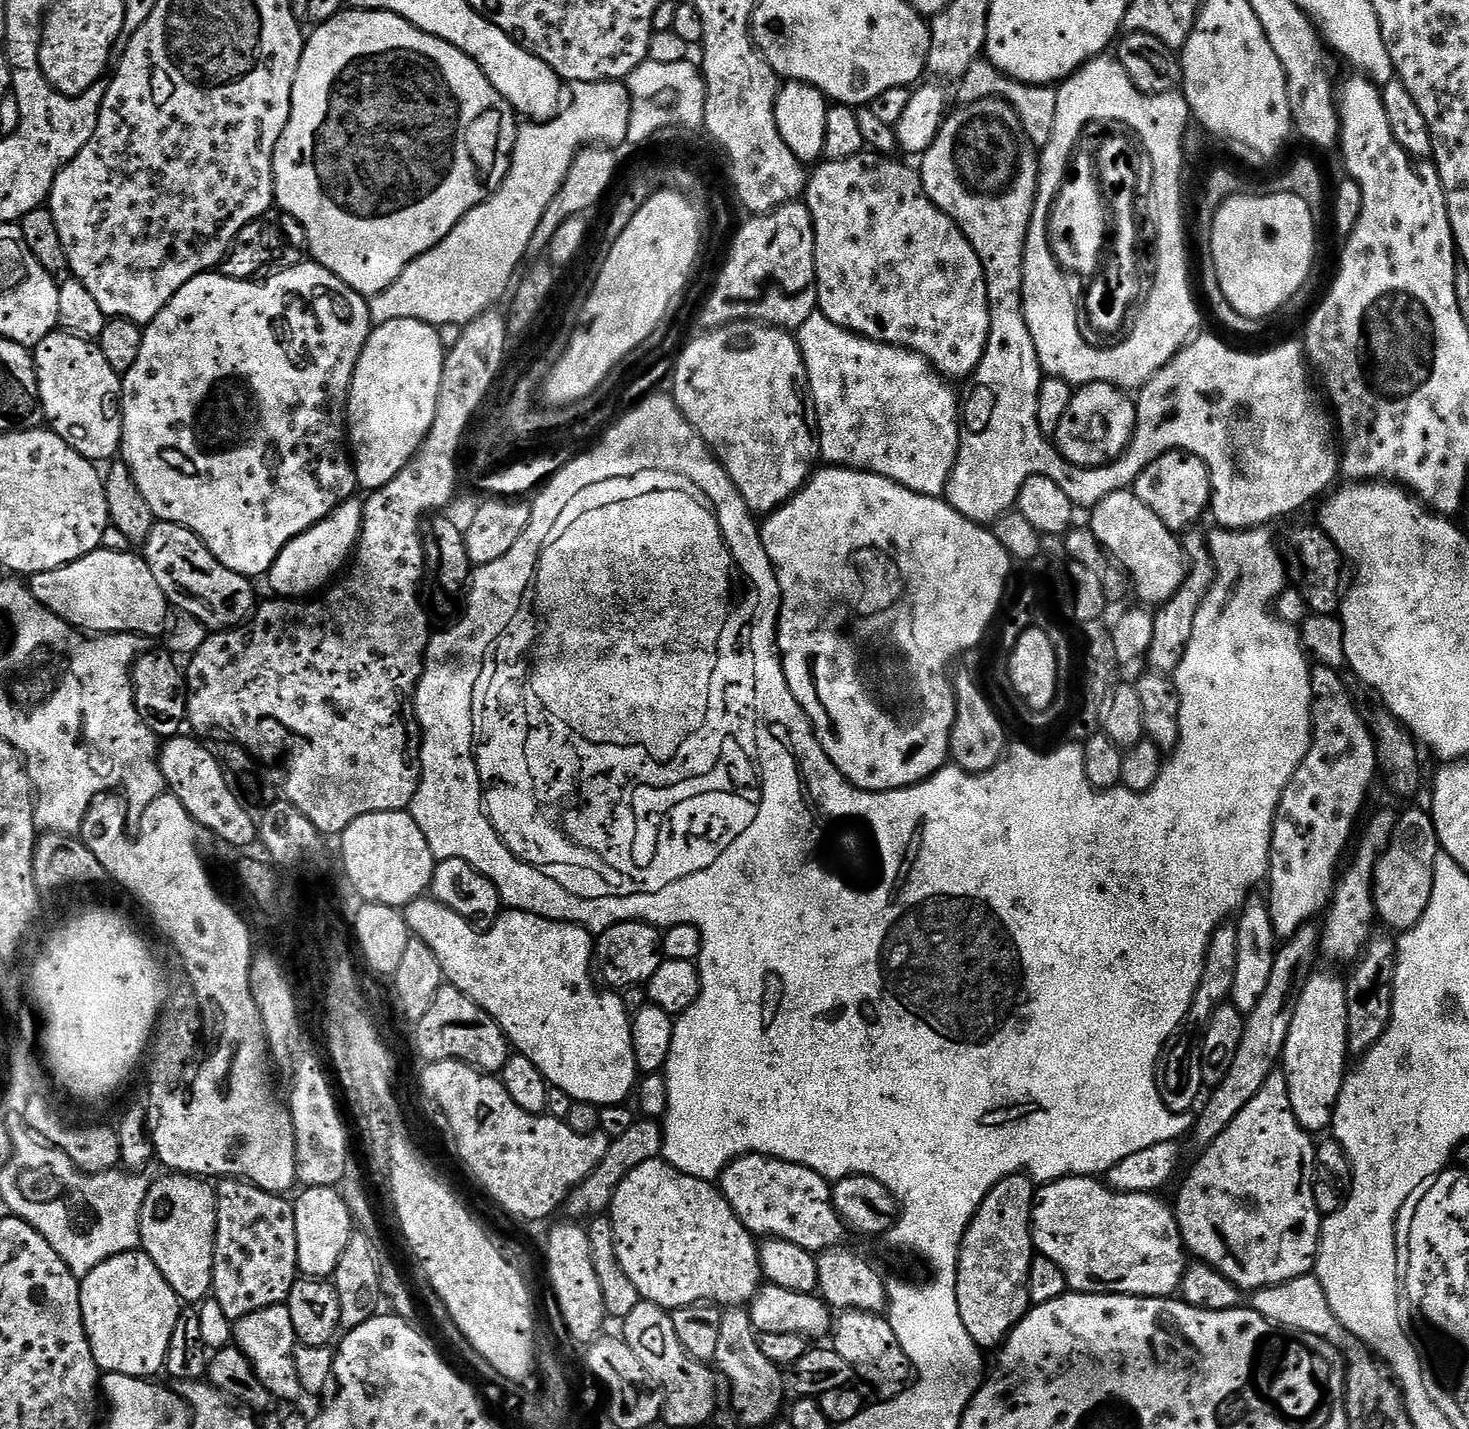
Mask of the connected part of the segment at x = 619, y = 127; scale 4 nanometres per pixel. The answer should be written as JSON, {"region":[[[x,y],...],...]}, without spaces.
{"region":[[[595,80],[585,84],[573,83],[569,88],[572,89],[569,92],[567,89],[566,103],[553,120],[528,122],[525,123],[525,128],[523,125],[517,131],[512,151],[512,165],[508,167],[508,173],[500,189],[486,202],[474,206],[474,210],[467,212],[456,223],[454,230],[446,234],[446,238],[439,240],[432,249],[414,262],[410,262],[406,270],[402,270],[402,274],[386,290],[368,300],[373,325],[395,320],[421,320],[424,324],[433,326],[441,326],[440,324],[463,326],[489,311],[495,305],[492,304],[495,300],[500,300],[503,296],[505,299],[518,269],[525,263],[524,256],[529,255],[530,238],[534,238],[534,230],[538,230],[538,222],[542,222],[546,206],[550,206],[554,194],[558,194],[580,150],[595,144],[617,146],[616,144],[628,140],[632,99],[628,93],[627,83]]]}

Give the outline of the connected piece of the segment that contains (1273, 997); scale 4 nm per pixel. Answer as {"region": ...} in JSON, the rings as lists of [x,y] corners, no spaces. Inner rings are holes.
{"region":[[[1308,922],[1297,929],[1292,936],[1287,937],[1277,947],[1274,966],[1270,970],[1270,980],[1266,982],[1266,990],[1262,990],[1262,998],[1258,998],[1258,1006],[1254,1006],[1252,1012],[1247,1013],[1242,1030],[1242,1042],[1238,1042],[1238,1054],[1234,1054],[1234,1062],[1230,1062],[1230,1070],[1226,1070],[1226,1078],[1218,1087],[1207,1093],[1208,1101],[1199,1109],[1200,1117],[1194,1120],[1194,1132],[1196,1128],[1196,1140],[1200,1146],[1213,1144],[1238,1118],[1238,1114],[1262,1090],[1262,1082],[1274,1071],[1277,1071],[1281,1063],[1286,1038],[1290,1034],[1290,1022],[1294,1018],[1296,1000],[1304,988],[1304,983],[1313,975],[1317,967],[1318,945],[1321,933]]]}

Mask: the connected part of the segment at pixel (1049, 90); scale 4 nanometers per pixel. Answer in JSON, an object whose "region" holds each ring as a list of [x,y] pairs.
{"region":[[[984,58],[973,62],[970,70],[966,70],[966,74],[960,77],[958,87],[960,89],[957,90],[956,96],[961,105],[973,104],[979,100],[1005,100],[1018,114],[1024,134],[1033,148],[1043,150],[1050,142],[1050,134],[1054,134],[1054,118],[1058,114],[1058,91],[1055,87],[1011,80],[1005,72],[1000,72]]]}

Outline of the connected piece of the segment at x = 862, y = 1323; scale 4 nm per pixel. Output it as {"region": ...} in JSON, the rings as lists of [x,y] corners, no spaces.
{"region":[[[840,1312],[830,1333],[835,1355],[846,1361],[857,1377],[860,1376],[877,1392],[881,1401],[893,1400],[904,1391],[910,1380],[910,1365],[890,1322],[874,1312]]]}

